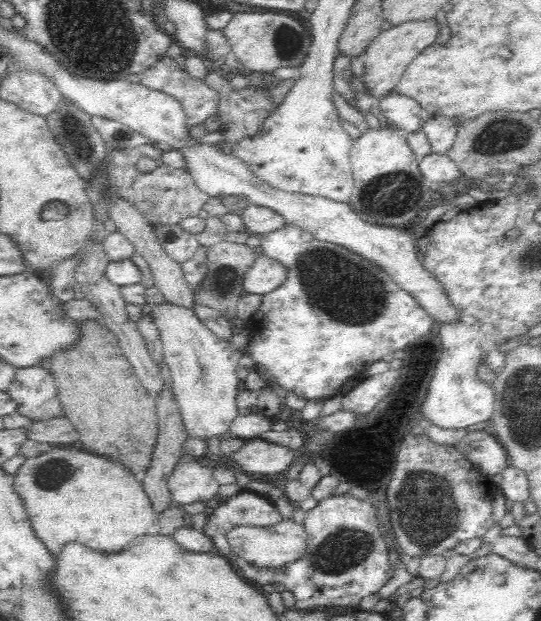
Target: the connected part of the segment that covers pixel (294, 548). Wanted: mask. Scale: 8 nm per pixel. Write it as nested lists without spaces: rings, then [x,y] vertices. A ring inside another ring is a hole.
[[[282,519],[277,524],[267,527],[238,526],[227,533],[231,550],[246,562],[260,568],[278,568],[302,558],[306,548],[306,533],[303,524],[294,519]]]

